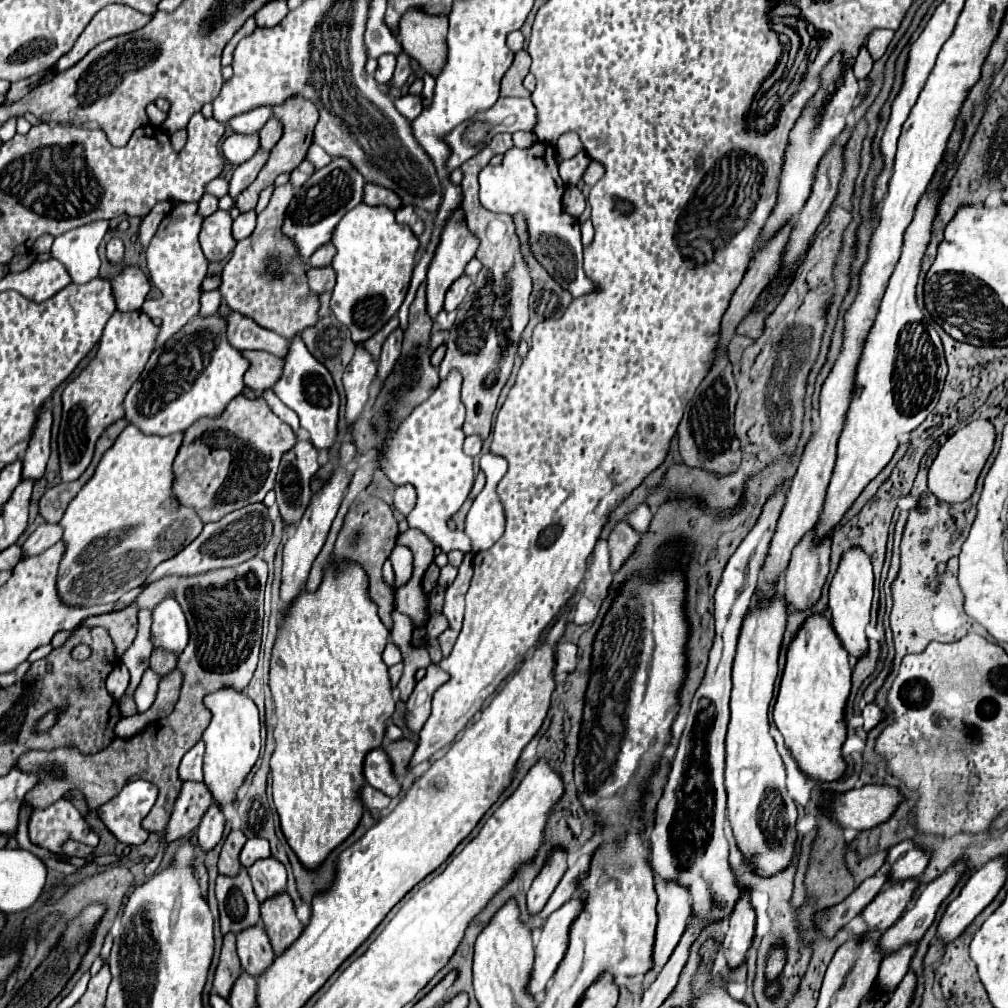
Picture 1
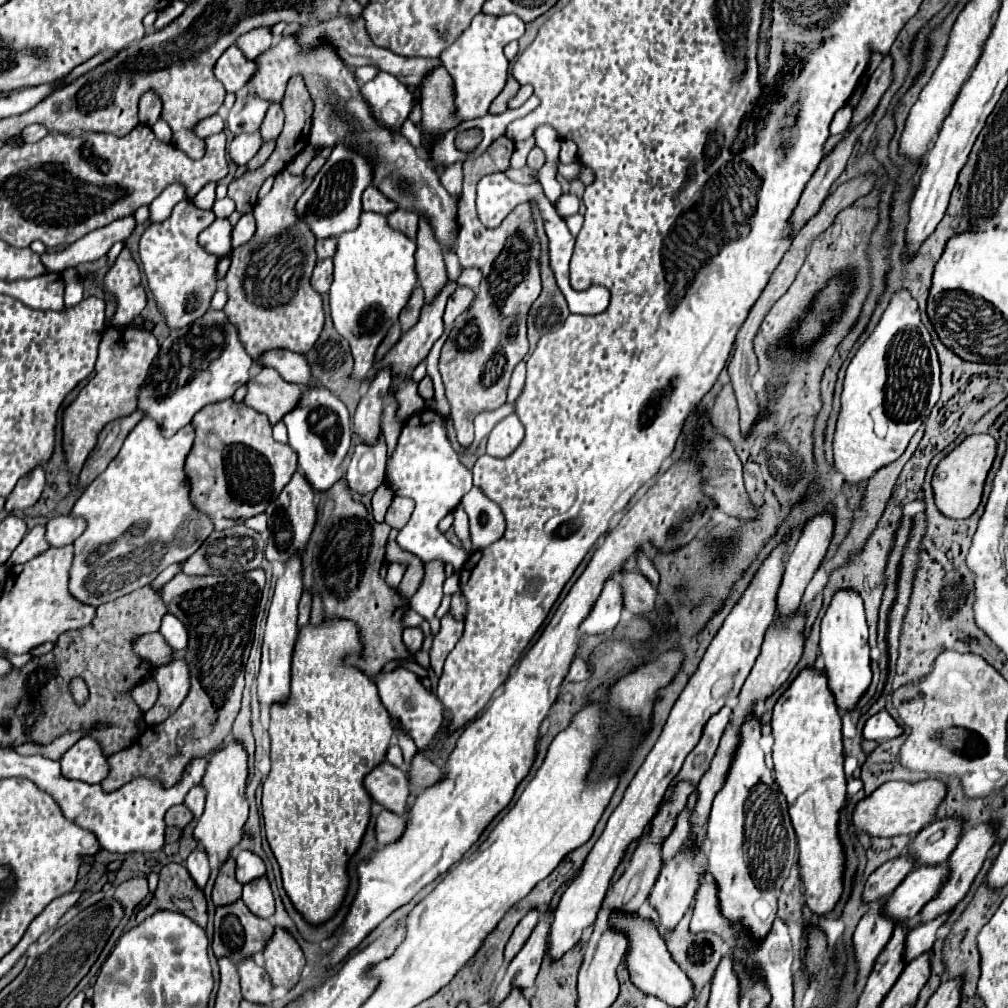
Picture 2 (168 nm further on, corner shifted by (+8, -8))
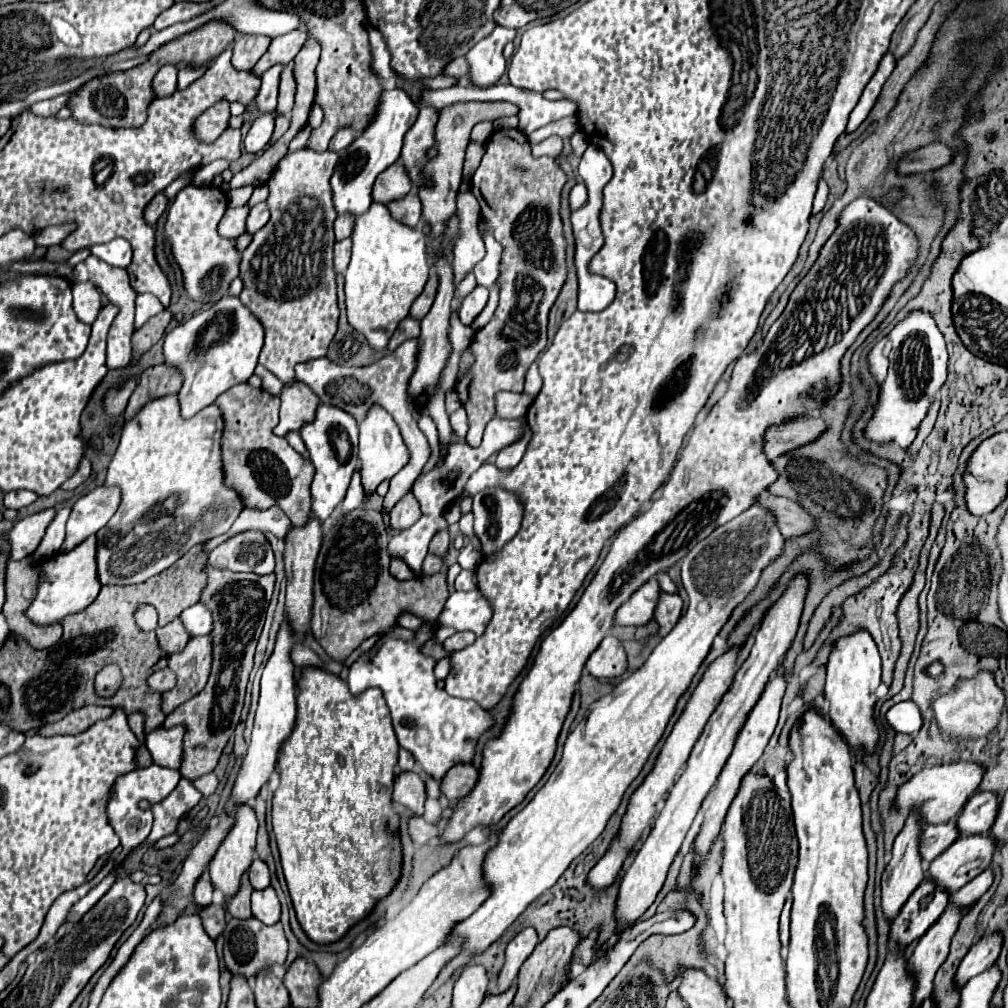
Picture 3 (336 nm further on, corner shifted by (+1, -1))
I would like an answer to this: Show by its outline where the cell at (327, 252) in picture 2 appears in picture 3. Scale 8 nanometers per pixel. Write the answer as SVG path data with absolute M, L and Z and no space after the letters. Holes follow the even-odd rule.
M341 215L341 217L337 217L335 219L335 239L337 241L341 241L341 239L345 239L345 237L349 237L351 235L351 231L353 231L353 217L351 215Z

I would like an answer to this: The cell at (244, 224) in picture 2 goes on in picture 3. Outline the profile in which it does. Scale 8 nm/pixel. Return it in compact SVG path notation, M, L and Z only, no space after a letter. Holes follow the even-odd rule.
M259 203L251 209L249 217L247 217L247 233L255 235L261 227L265 227L265 223L269 221L269 209L267 203Z

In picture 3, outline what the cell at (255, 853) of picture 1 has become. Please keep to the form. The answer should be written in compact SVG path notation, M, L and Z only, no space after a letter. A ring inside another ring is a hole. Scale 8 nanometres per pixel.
M261 859L253 861L253 865L249 867L249 881L253 889L265 889L269 885L269 867L265 865L265 861Z

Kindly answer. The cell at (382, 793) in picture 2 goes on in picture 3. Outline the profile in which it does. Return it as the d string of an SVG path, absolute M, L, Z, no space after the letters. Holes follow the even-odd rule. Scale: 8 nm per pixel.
M413 771L397 773L393 783L393 801L411 809L415 815L423 815L425 803L425 783Z

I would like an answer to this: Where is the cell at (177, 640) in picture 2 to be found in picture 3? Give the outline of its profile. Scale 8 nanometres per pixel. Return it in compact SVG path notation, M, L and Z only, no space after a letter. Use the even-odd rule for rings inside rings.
M201 603L187 607L179 619L185 623L185 629L189 631L191 637L207 635L211 631L211 611Z

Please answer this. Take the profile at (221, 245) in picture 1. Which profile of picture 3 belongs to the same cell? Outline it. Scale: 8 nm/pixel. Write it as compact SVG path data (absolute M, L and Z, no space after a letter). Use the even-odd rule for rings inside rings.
M235 207L235 209L227 209L225 217L221 219L217 231L221 233L221 237L225 239L237 239L241 233L245 233L245 219L249 215L249 207Z

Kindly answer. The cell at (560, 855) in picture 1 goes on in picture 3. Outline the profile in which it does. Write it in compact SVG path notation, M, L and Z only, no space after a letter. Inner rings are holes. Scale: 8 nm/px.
M525 927L521 933L515 935L515 939L507 945L505 965L503 965L503 969L499 973L497 987L491 993L503 993L505 989L511 987L511 983L515 981L523 961L531 955L535 945L537 945L537 931L533 927Z

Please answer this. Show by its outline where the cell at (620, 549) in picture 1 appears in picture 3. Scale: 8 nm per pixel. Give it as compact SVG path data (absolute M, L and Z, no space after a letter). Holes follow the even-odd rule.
M661 591L659 603L657 603L657 609L653 615L653 619L661 625L661 631L659 631L661 635L667 635L675 627L679 615L681 615L681 607L683 607L683 601L679 595L671 595L671 593Z

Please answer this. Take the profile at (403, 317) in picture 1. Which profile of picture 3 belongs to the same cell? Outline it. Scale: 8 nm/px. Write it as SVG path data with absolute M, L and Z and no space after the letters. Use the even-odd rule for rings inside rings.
M357 469L355 475L351 477L351 485L349 485L349 489L347 489L347 495L345 495L343 503L339 505L339 515L345 515L345 513L353 511L353 509L359 507L359 505L363 503L363 499L365 499L365 489L361 489L361 475L359 475L359 473L361 473L361 471Z

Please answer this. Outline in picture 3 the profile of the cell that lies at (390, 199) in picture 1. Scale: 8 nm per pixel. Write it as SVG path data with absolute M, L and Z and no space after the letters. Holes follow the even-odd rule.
M393 163L389 169L377 175L377 181L373 185L373 201L375 203L389 203L397 201L399 197L405 197L411 191L411 179L401 163Z

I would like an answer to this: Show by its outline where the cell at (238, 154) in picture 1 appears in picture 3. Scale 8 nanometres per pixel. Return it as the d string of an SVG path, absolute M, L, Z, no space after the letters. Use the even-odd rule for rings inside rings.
M269 113L269 115L257 117L251 123L251 127L247 131L247 137L245 137L247 153L259 153L259 151L265 149L265 145L271 139L271 133L273 133L273 121L275 121L275 117Z

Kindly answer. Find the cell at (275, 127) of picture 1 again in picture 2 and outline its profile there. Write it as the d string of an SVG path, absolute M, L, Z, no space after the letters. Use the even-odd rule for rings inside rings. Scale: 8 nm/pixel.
M272 102L268 112L266 112L266 118L260 126L260 134L262 134L262 140L274 140L280 132L282 132L282 126L284 126L284 112L282 112L282 106L280 102Z

